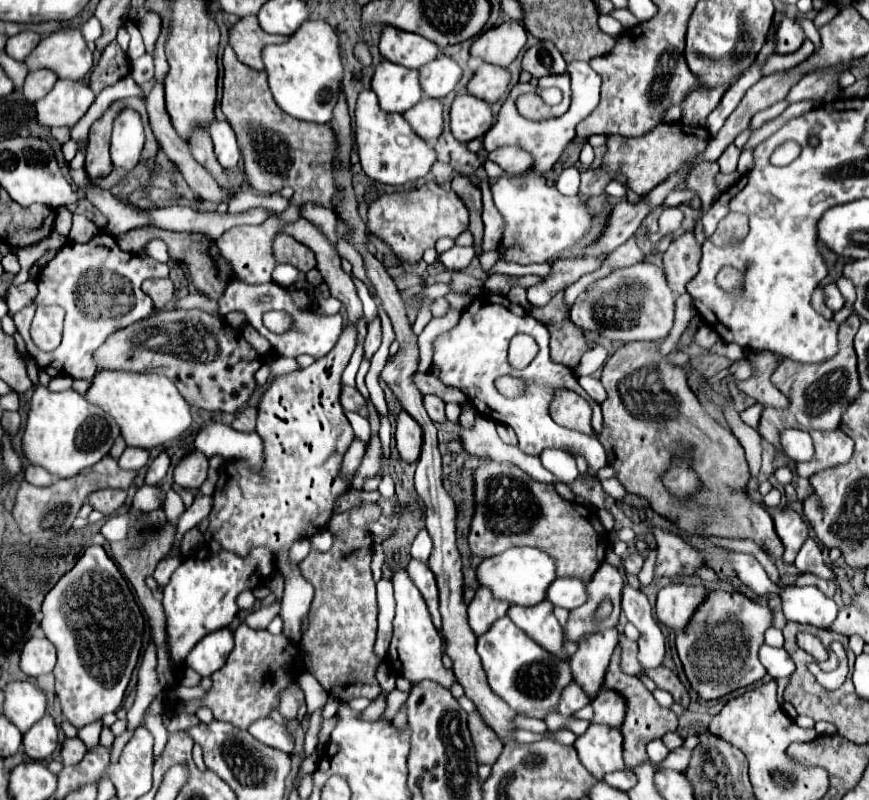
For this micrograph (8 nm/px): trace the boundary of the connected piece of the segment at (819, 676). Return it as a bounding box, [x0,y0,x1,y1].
[808,643,848,689]

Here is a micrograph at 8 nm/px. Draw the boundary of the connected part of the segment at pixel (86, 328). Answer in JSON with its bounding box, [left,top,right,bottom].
[14,231,154,379]

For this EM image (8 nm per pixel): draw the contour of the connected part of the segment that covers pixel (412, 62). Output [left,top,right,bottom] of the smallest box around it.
[378,25,440,69]

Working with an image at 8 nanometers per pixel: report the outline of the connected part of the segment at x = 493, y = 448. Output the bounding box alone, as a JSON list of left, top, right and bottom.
[460,413,558,483]

